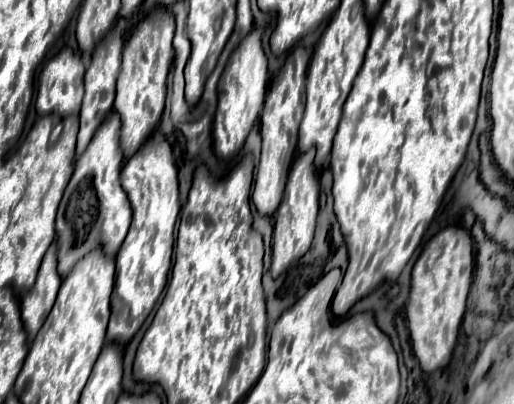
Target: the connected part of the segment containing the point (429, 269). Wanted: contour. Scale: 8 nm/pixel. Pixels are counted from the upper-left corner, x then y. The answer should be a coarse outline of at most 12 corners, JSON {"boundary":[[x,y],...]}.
{"boundary":[[446,227],[412,269],[406,319],[426,373],[458,341],[472,239]]}

